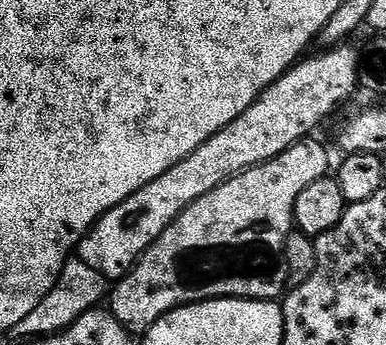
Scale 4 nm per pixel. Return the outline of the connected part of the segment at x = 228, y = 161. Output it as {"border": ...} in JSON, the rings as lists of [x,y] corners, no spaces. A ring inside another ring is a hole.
{"border":[[[353,45],[331,47],[322,50],[320,52],[322,55],[310,54],[294,63],[245,112],[239,117],[235,117],[235,121],[231,121],[231,125],[219,129],[219,133],[215,133],[207,141],[203,141],[203,145],[199,145],[199,149],[195,149],[195,153],[183,157],[183,161],[179,161],[179,165],[171,165],[171,169],[167,169],[167,173],[163,173],[163,177],[155,177],[155,181],[143,185],[135,193],[131,193],[131,197],[127,197],[119,205],[112,207],[107,214],[101,216],[96,225],[77,244],[76,254],[87,265],[91,265],[91,269],[103,273],[106,281],[121,279],[140,261],[141,254],[190,205],[199,201],[199,197],[205,197],[207,193],[211,193],[211,189],[215,189],[223,181],[235,177],[240,171],[246,171],[259,166],[260,163],[271,161],[275,157],[279,157],[279,153],[291,149],[291,145],[295,145],[301,139],[310,138],[316,132],[313,130],[328,117],[329,113],[339,103],[351,98],[353,90],[355,92],[358,90],[359,51],[356,46],[354,48],[349,46]]]}

